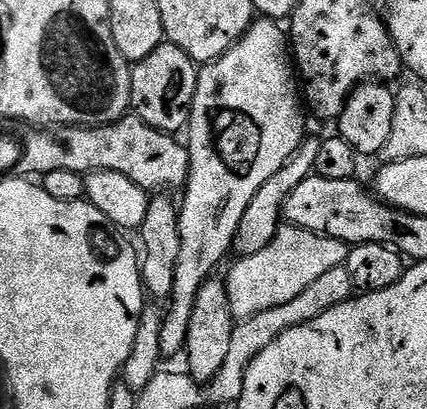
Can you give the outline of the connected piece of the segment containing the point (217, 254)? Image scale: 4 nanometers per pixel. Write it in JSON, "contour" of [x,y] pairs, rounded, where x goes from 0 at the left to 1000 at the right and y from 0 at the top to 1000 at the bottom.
{"contour":[[[600,44],[578,78],[518,139],[494,154],[478,154],[466,171],[461,227],[447,259],[445,296],[438,308],[445,374],[445,423],[419,501],[419,567],[424,611],[415,623],[405,707],[391,748],[396,760],[379,773],[372,800],[372,861],[379,875],[419,870],[436,851],[443,787],[452,770],[452,746],[471,697],[506,670],[513,641],[546,614],[555,550],[574,531],[574,511],[602,462],[686,384],[686,374],[710,352],[712,264],[705,259],[705,222],[696,210],[696,176],[686,161],[686,137],[677,122],[677,86],[642,46]]]}

